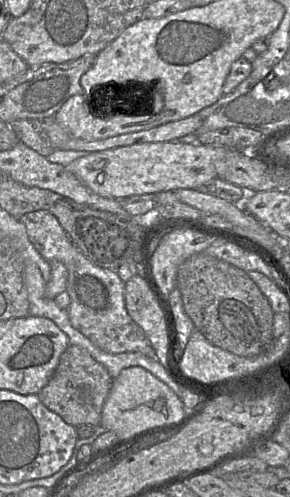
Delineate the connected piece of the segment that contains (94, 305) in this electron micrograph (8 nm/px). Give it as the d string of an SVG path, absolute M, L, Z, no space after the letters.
M40 210L25 214L19 220L24 224L29 239L48 262L62 262L68 271L66 291L70 296L68 315L74 328L95 346L110 354L138 352L158 360L156 351L143 330L132 320L125 307L125 282L118 273L101 268L86 259L72 243L57 218Z

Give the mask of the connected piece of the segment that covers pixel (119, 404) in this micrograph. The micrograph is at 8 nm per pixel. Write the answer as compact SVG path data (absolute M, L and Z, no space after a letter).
M142 367L123 369L113 379L112 387L102 408L100 425L108 431L113 431L118 439L115 443L128 445L149 436L172 432L186 424L185 408L181 398L168 385Z

